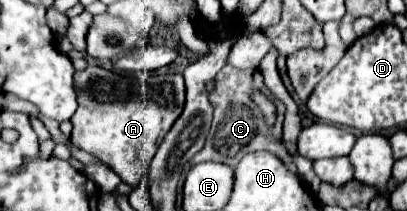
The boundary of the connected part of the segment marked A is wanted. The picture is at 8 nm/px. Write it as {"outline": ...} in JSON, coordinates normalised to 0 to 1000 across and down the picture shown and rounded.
{"outline":[[[216,313],[182,351],[182,398],[192,436],[192,521],[177,550],[182,616],[172,635],[172,673],[246,749],[300,844],[300,863],[339,891],[364,815],[383,682],[393,682],[398,645],[418,616],[452,512],[447,351],[310,360],[241,313]]]}

